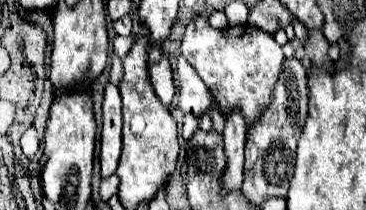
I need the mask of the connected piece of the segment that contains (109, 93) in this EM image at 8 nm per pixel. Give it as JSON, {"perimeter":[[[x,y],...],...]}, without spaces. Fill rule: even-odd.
{"perimeter":[[[113,84],[105,86],[101,126],[101,176],[115,174],[121,156],[121,96]]]}

